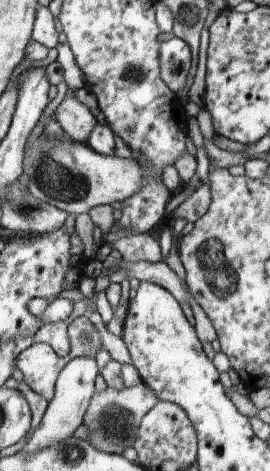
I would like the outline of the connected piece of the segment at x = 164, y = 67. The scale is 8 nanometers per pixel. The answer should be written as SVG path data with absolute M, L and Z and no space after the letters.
M179 37L171 38L159 46L159 62L161 78L183 105L190 102L185 98L187 76L191 70L191 50L185 40Z

